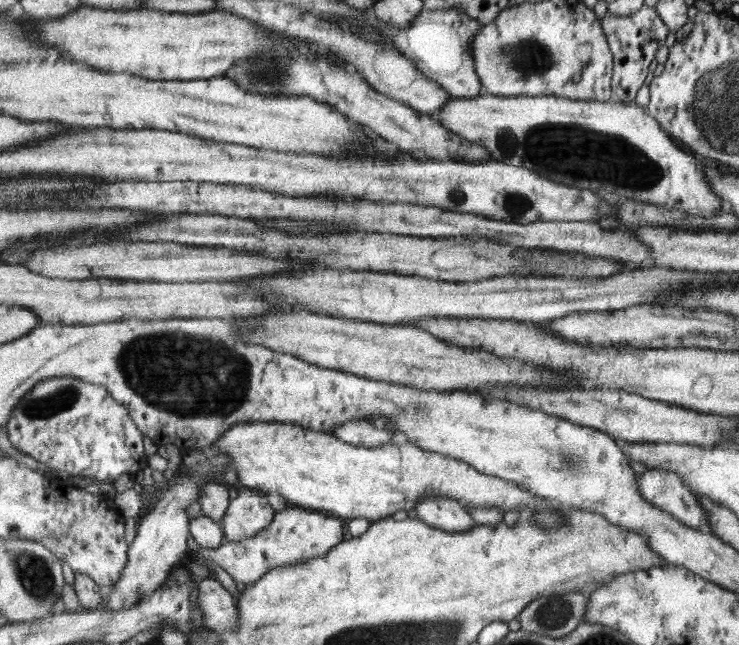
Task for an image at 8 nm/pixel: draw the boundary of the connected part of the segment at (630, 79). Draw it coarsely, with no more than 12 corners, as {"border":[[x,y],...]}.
{"border":[[646,5],[607,12],[613,99],[632,103],[670,31]]}

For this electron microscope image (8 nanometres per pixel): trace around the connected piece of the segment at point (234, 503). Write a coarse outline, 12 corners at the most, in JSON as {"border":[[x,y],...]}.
{"border":[[240,490],[222,520],[227,541],[264,531],[274,510],[266,495]]}

